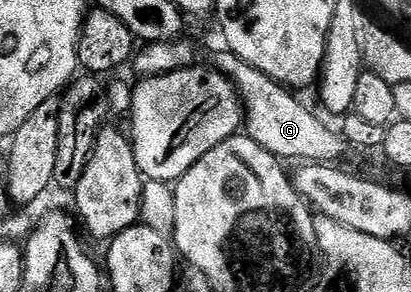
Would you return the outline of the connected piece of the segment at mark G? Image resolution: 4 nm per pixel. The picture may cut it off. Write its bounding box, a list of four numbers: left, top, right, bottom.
[213,53,345,164]

